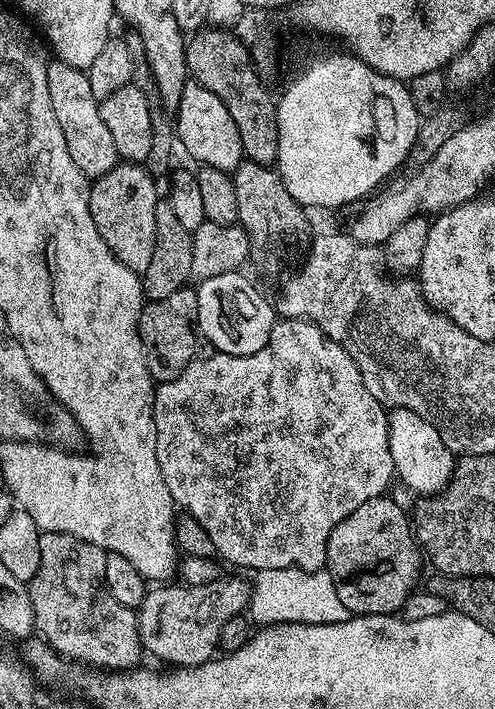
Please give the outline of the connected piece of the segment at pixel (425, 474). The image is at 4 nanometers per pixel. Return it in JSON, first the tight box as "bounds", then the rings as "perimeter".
{"bounds":[388,408,457,497],"perimeter":[[[405,408],[391,409],[388,417],[388,441],[390,458],[394,462],[394,473],[409,493],[417,497],[434,496],[443,492],[452,480],[452,471],[456,469],[457,457],[442,442],[438,430],[418,414]]]}

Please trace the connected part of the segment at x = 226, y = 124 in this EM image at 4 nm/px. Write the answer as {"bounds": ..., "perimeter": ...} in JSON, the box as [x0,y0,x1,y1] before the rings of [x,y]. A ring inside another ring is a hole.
{"bounds":[174,82,246,174],"perimeter":[[[190,82],[182,90],[182,98],[174,110],[174,136],[179,147],[180,144],[184,147],[185,154],[205,168],[231,174],[246,159],[238,126],[234,126],[234,118],[230,118],[226,102],[222,102],[218,94],[206,90],[206,86],[195,82]]]}

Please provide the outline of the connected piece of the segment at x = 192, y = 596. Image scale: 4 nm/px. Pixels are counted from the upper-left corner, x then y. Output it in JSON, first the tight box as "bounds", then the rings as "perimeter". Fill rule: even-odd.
{"bounds":[136,576,252,668],"perimeter":[[[226,576],[210,584],[181,586],[172,582],[167,586],[149,587],[136,612],[143,651],[176,668],[204,664],[217,655],[222,626],[226,626],[230,618],[241,615],[249,607],[251,599],[252,584],[236,576]]]}

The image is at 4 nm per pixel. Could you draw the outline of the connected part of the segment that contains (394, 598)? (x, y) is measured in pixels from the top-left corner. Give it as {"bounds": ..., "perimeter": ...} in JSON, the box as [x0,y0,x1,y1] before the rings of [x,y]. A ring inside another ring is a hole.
{"bounds":[326,495,422,616],"perimeter":[[[387,495],[375,496],[362,502],[362,506],[354,510],[354,514],[342,518],[342,522],[338,522],[338,526],[334,526],[330,534],[326,569],[333,579],[339,601],[352,616],[391,616],[399,613],[406,598],[417,591],[416,579],[420,576],[422,552],[416,543],[409,513],[403,511],[405,509]]]}

